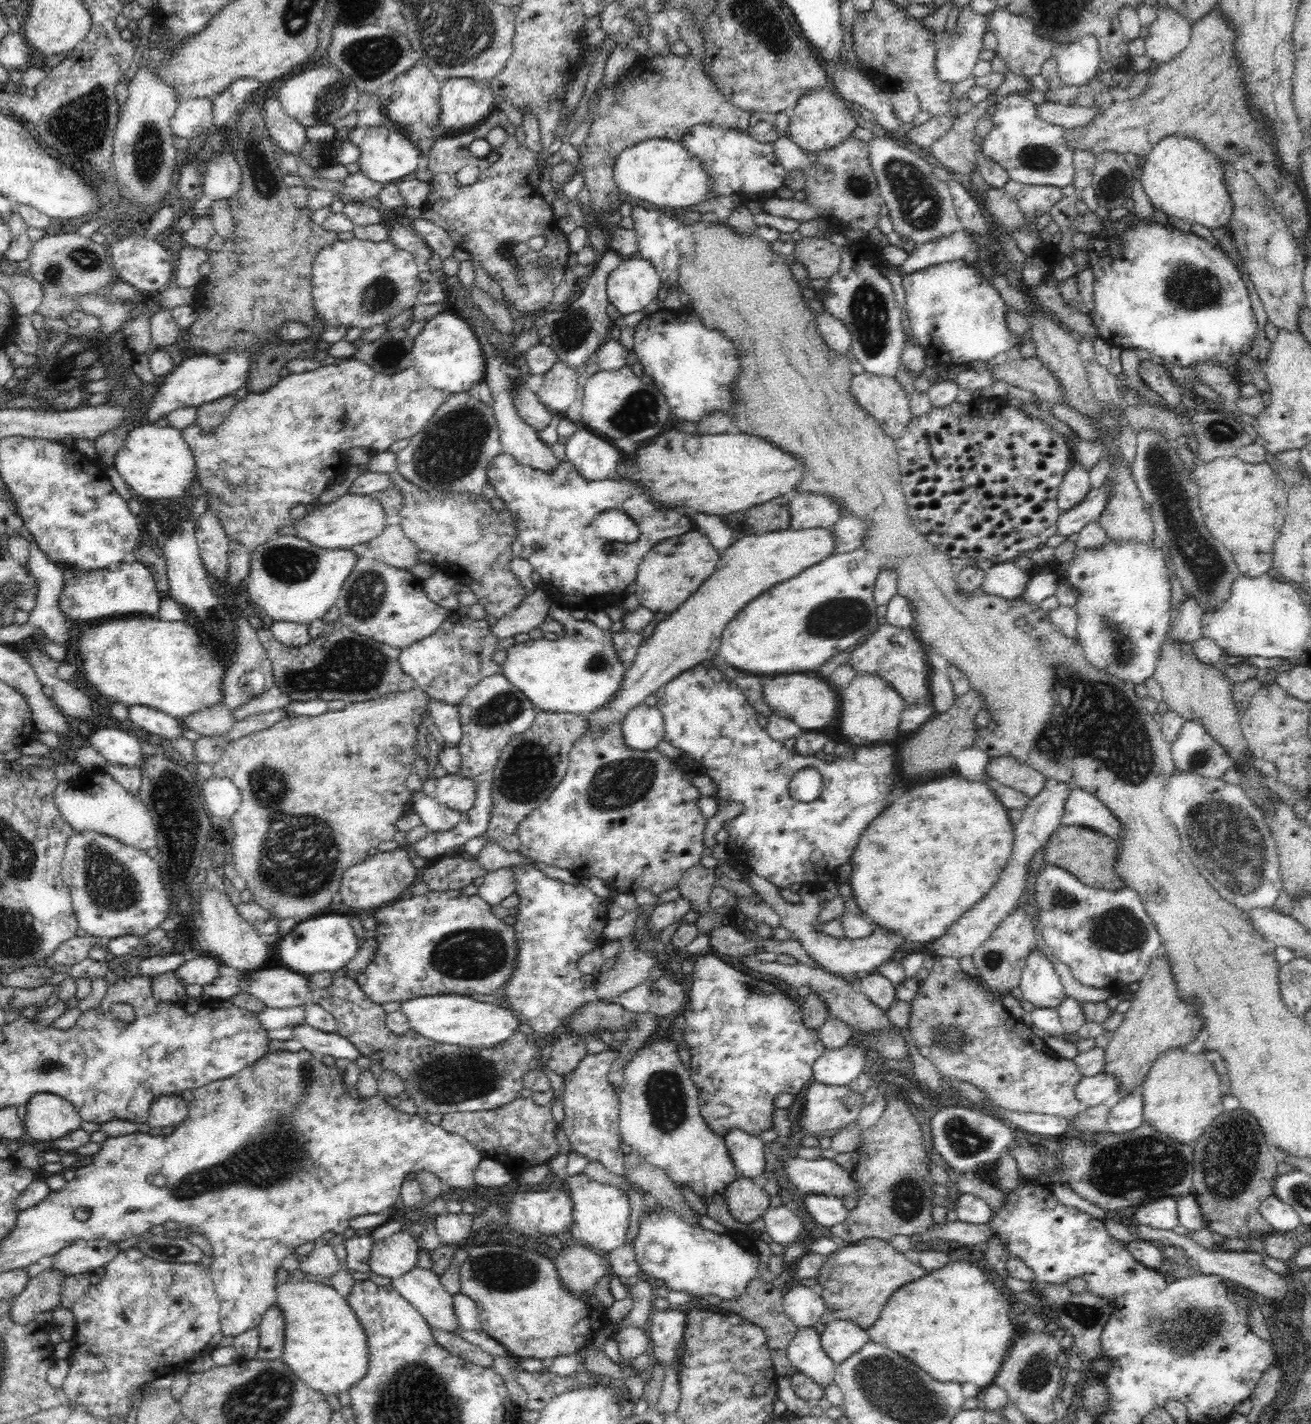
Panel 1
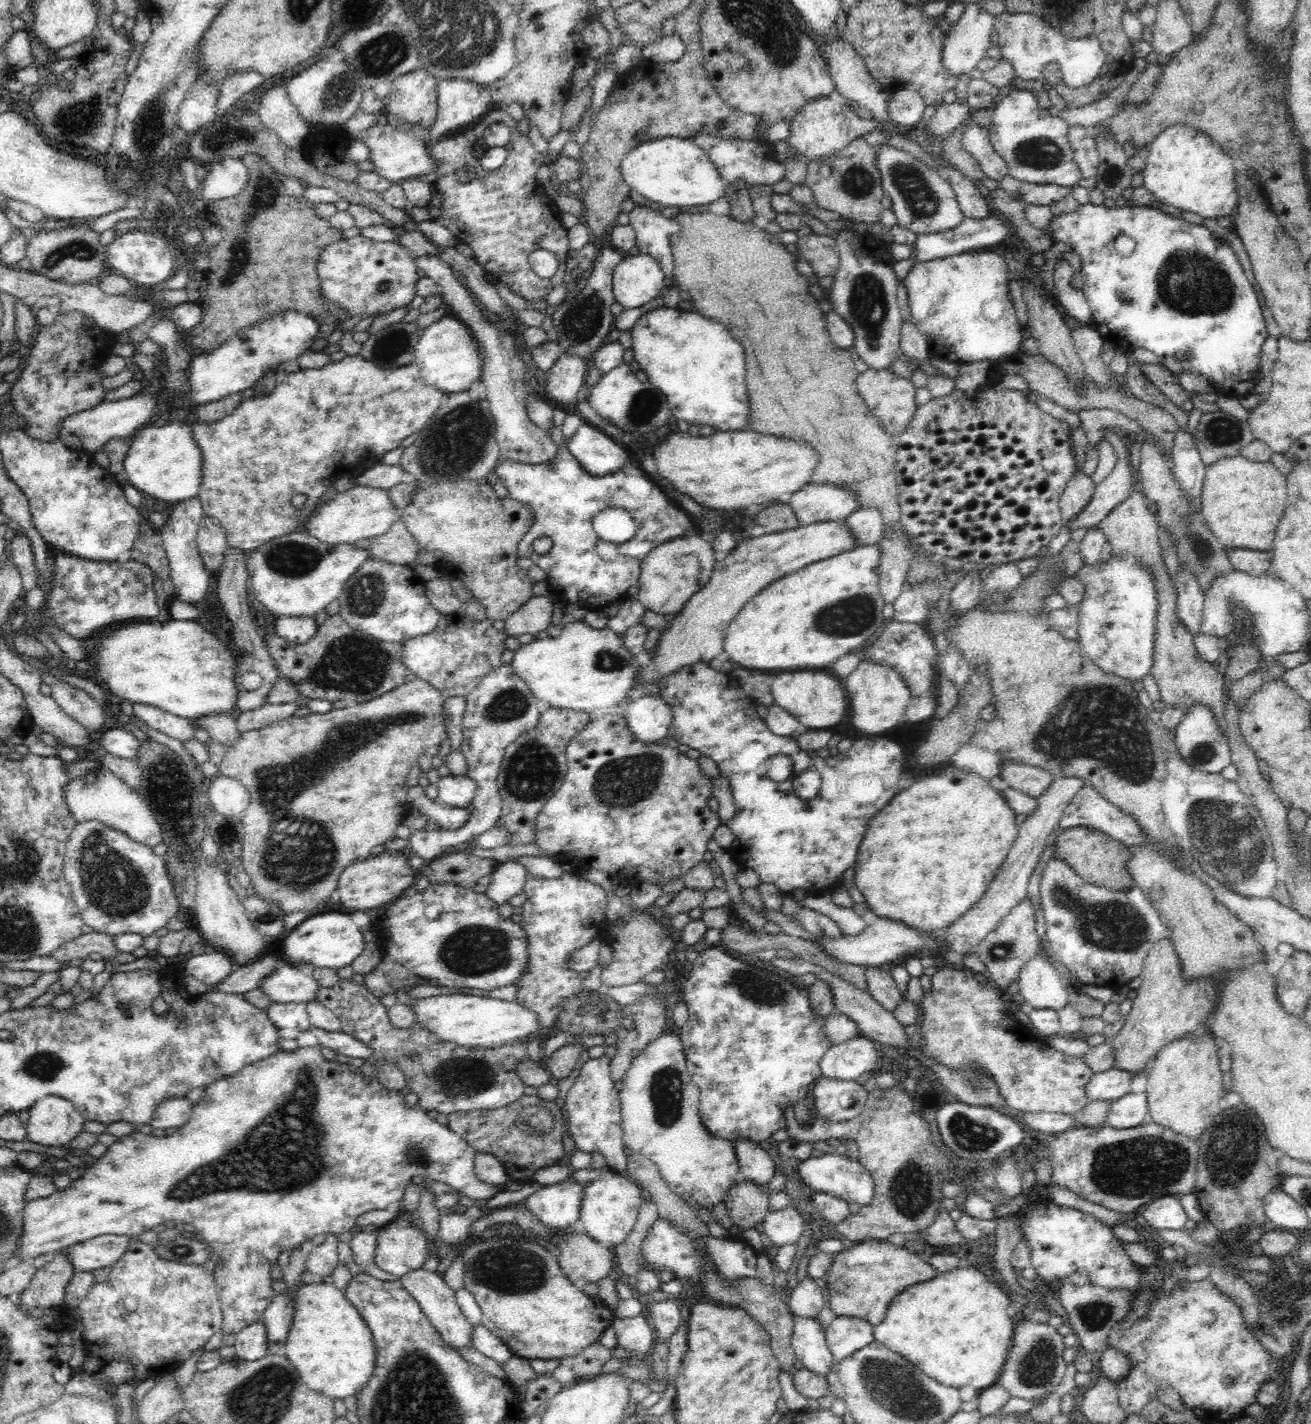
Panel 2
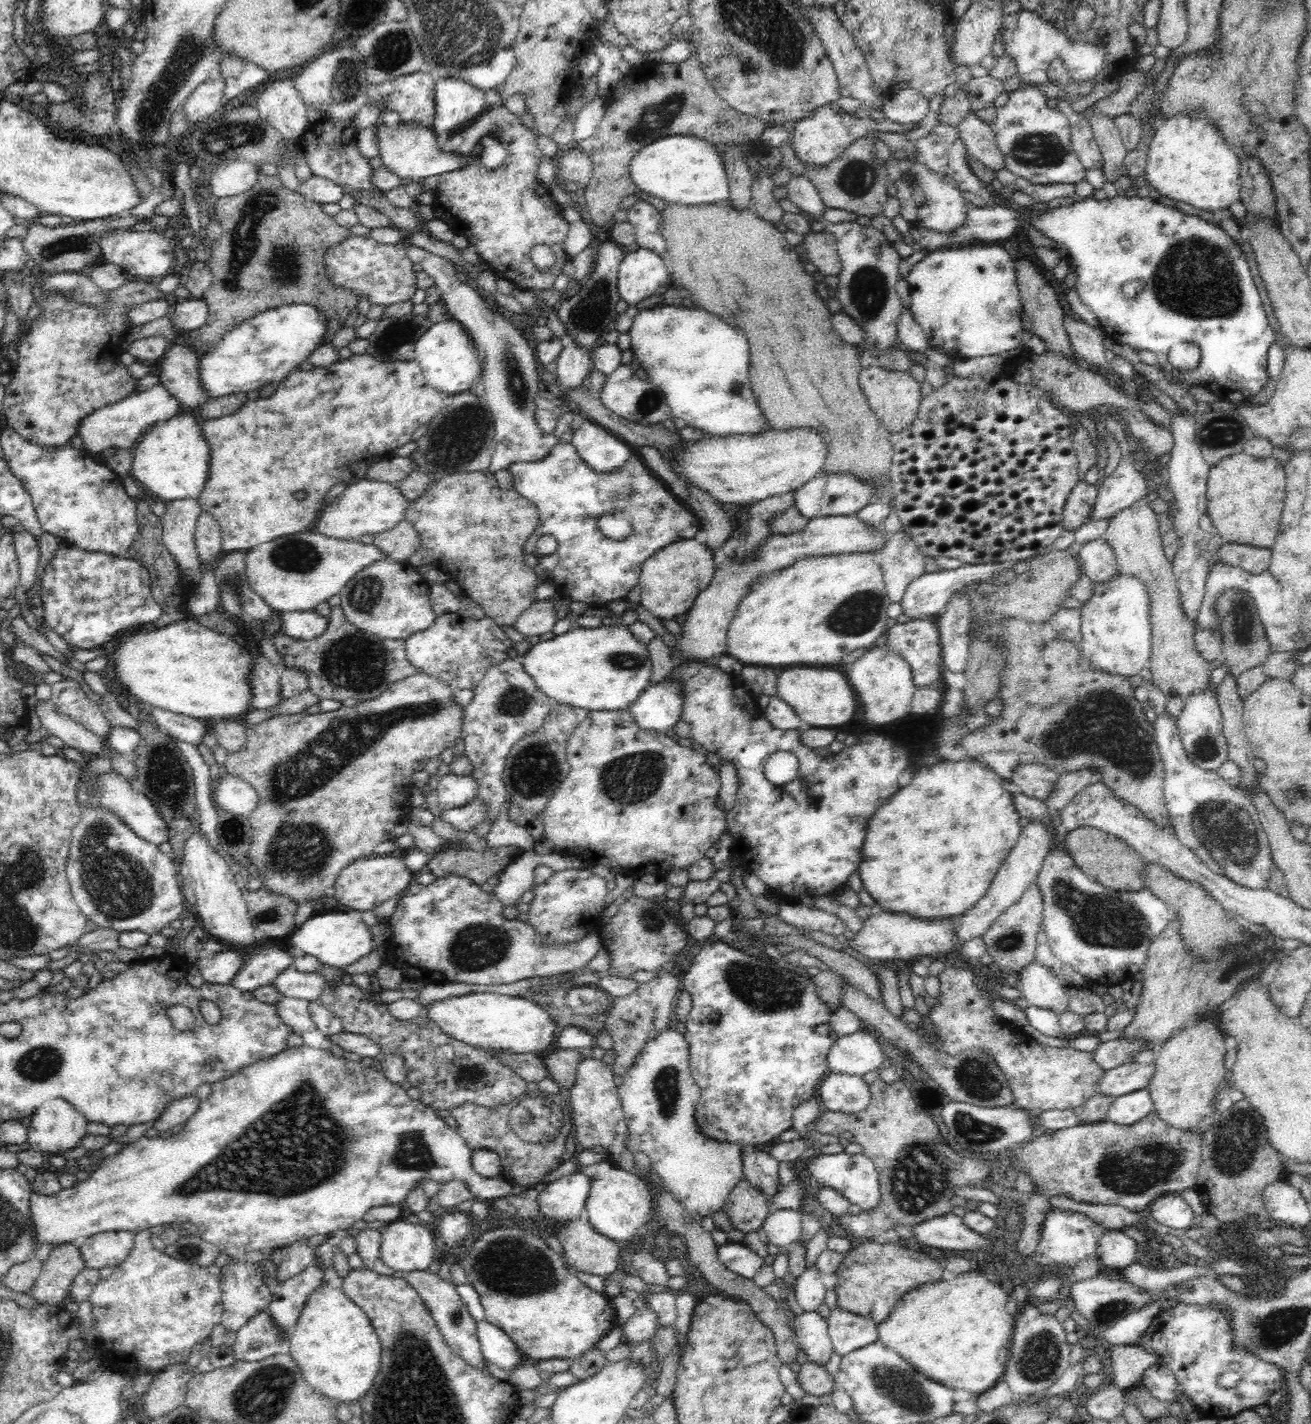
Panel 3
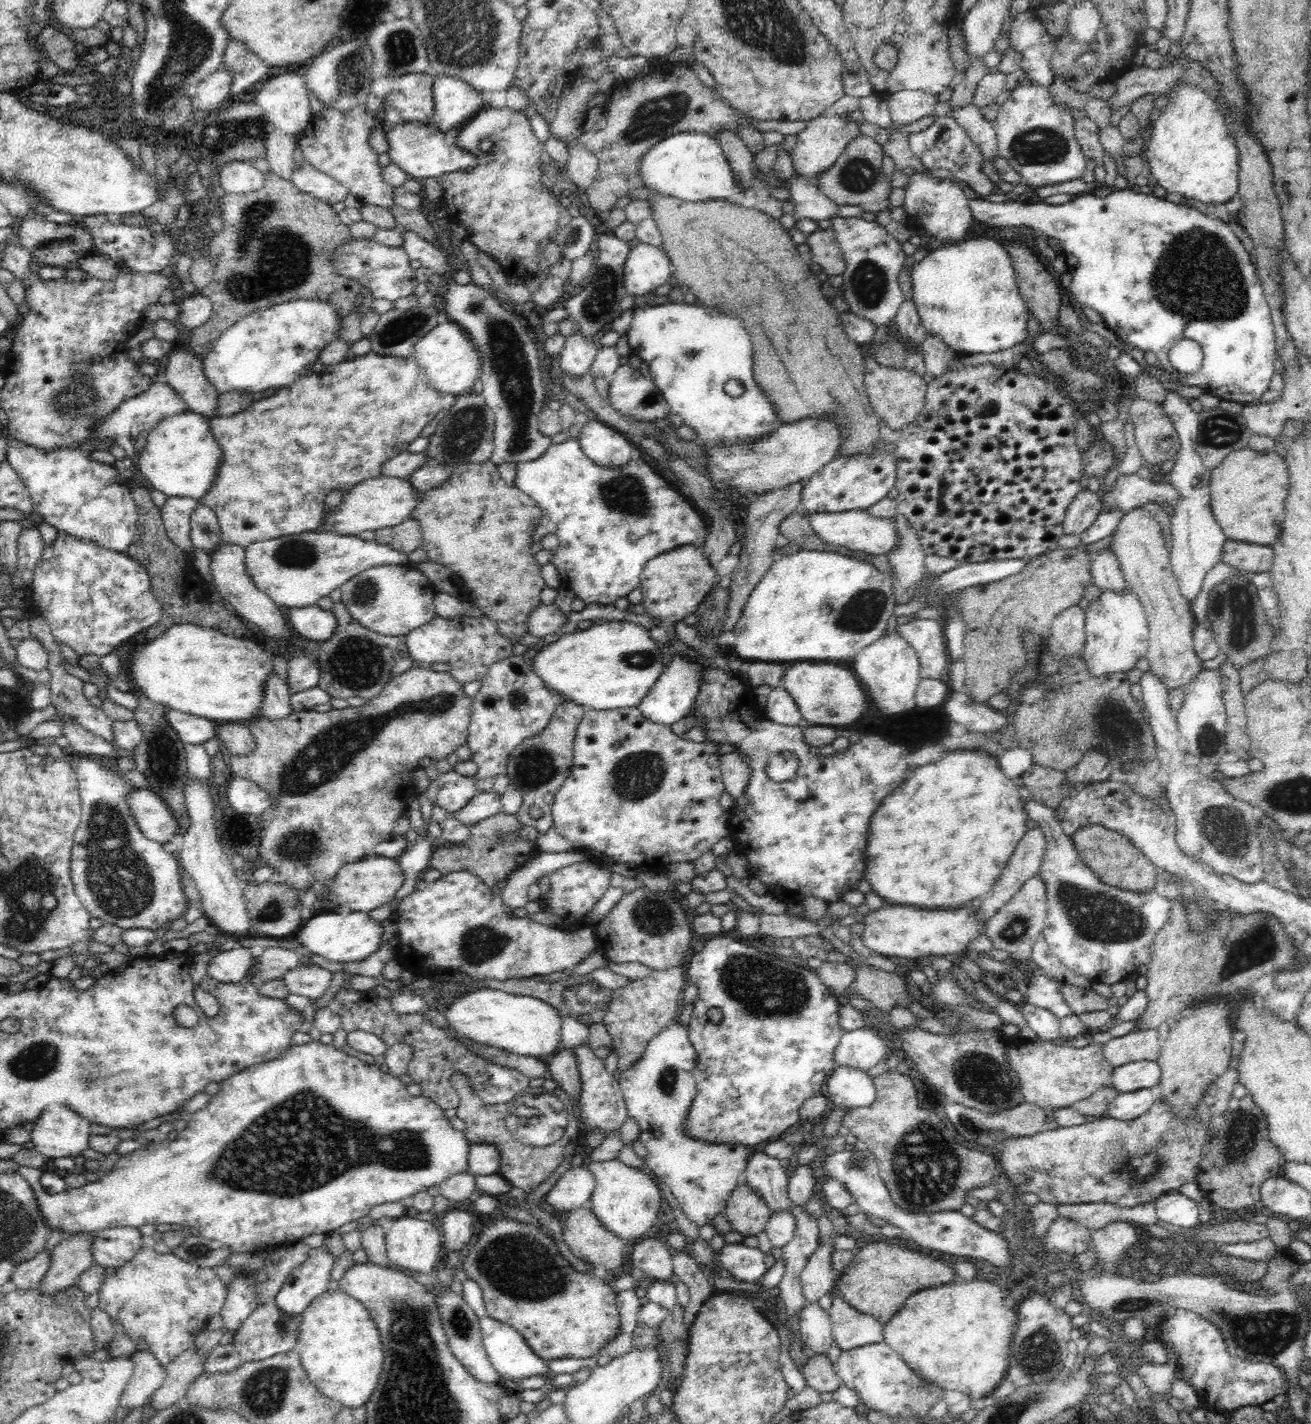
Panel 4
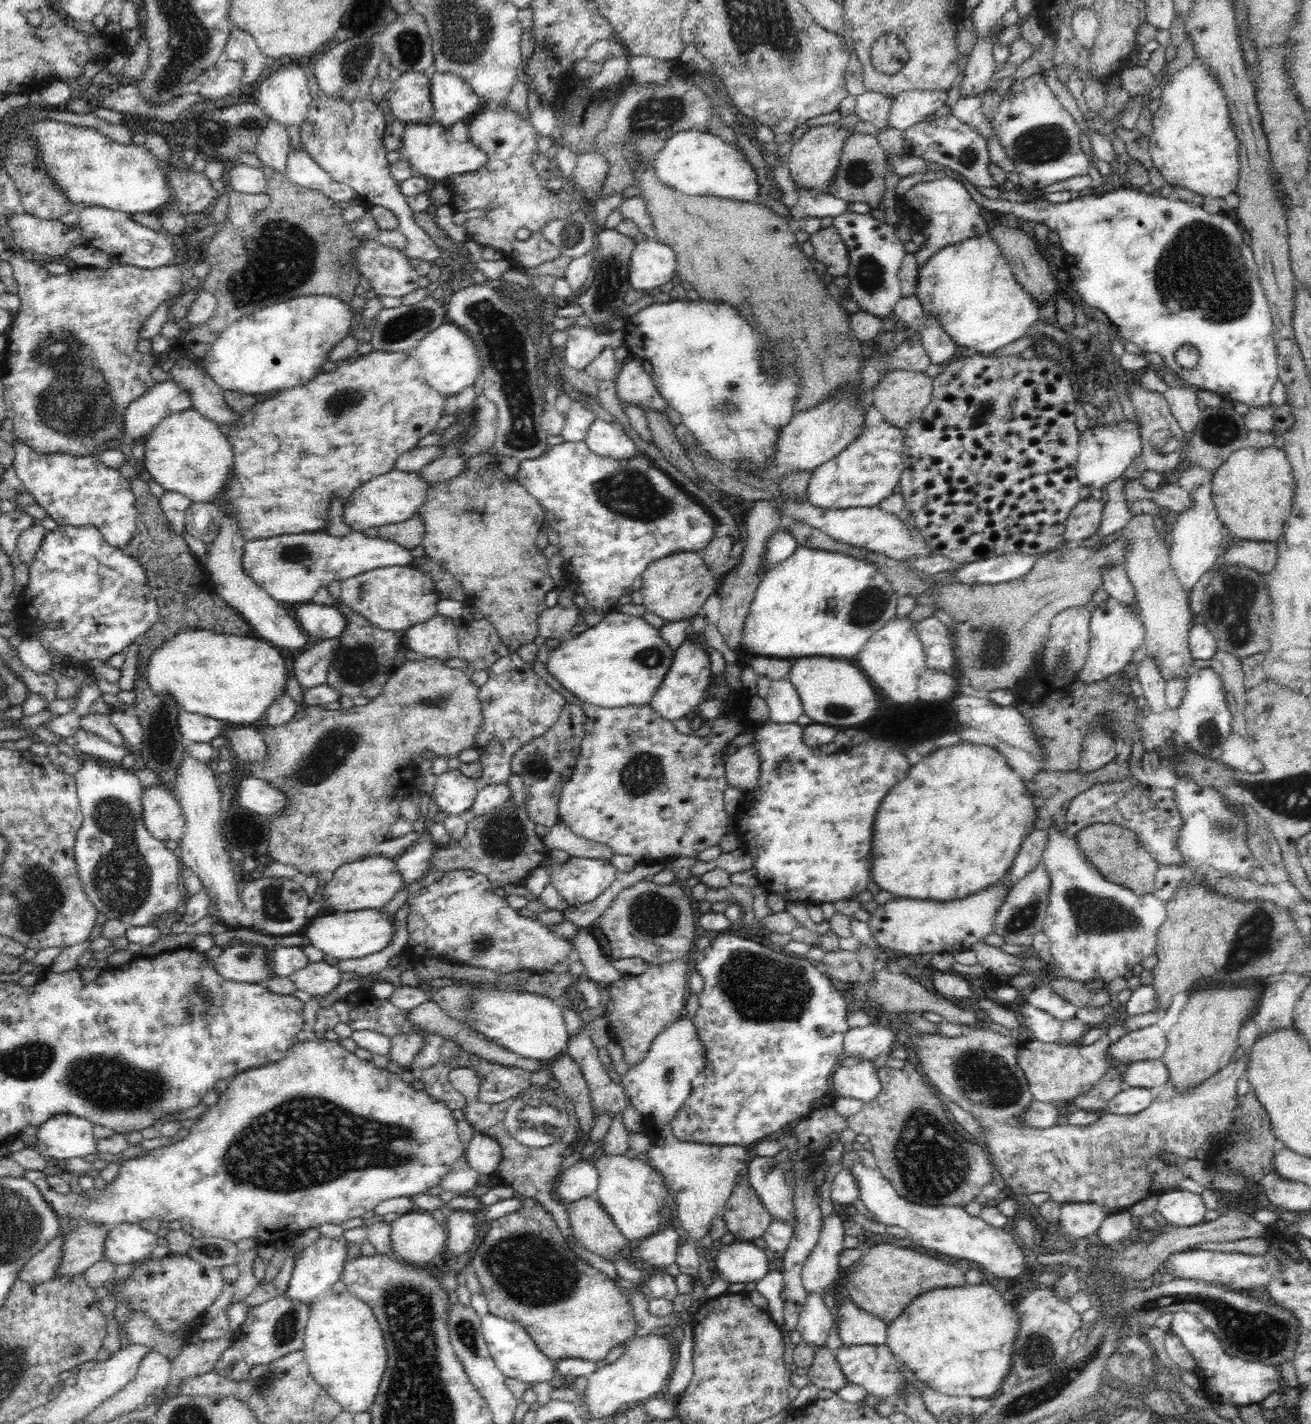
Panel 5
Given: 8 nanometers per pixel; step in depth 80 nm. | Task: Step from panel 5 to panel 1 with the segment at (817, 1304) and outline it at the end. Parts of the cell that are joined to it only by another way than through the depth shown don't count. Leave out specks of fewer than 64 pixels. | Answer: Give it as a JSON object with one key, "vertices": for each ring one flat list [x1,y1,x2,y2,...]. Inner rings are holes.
{"vertices":[[800,1326,787,1348,789,1363,822,1388,835,1382,835,1363,822,1348,814,1326]]}

